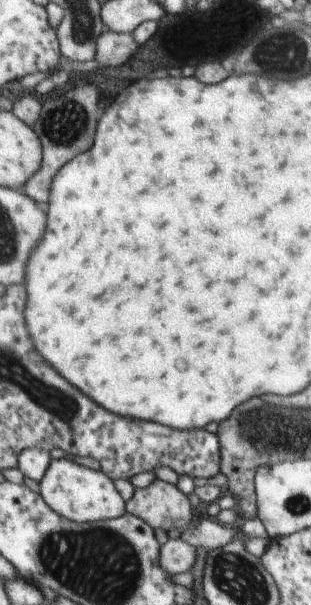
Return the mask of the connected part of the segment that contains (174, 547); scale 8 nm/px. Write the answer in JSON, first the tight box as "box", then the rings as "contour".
{"box":[160,538,196,575],"contour":[[[180,538],[168,539],[160,547],[160,565],[170,575],[191,570],[196,561],[196,547]]]}

